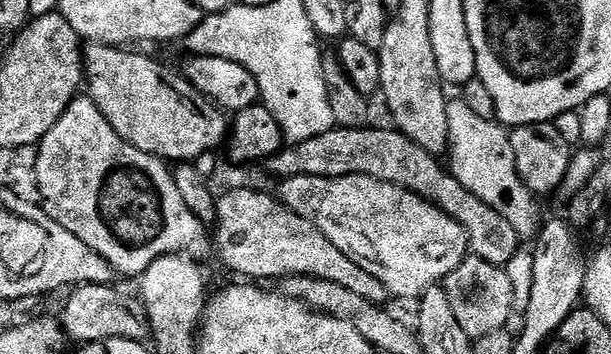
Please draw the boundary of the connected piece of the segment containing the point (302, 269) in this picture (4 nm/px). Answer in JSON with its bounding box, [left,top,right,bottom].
[217,191,388,305]

